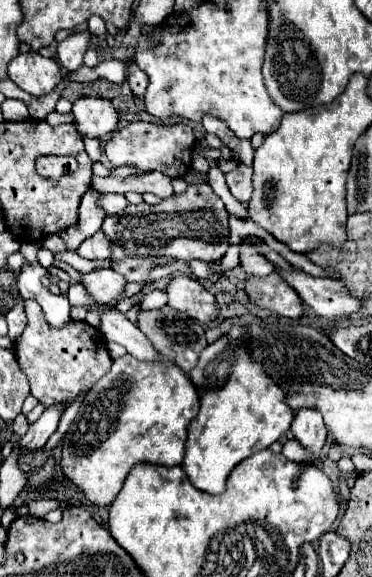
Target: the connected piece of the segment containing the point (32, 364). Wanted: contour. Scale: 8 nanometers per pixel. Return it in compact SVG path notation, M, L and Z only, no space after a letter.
M32 299L24 301L24 309L28 315L28 327L16 341L16 359L30 381L30 391L46 407L56 403L70 405L78 395L88 393L110 369L104 335L85 321L69 321L64 327L56 329L48 325L40 305Z

